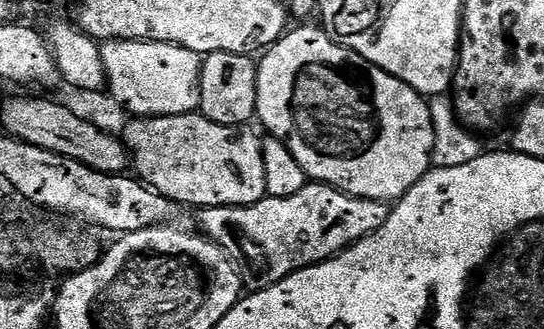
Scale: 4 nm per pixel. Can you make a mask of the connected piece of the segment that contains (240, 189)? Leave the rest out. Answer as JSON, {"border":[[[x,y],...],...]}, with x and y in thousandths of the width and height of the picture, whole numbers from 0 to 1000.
{"border":[[[369,340],[333,343],[331,350],[301,350],[300,356],[246,356],[226,386],[221,401],[221,426],[232,444],[241,480],[244,505],[252,514],[252,535],[274,571],[283,574],[294,593],[301,593],[311,611],[320,614],[322,626],[357,623],[364,635],[388,635],[390,629],[419,629],[421,623],[461,623],[482,608],[491,596],[489,556],[485,550],[485,471],[482,468],[480,413],[460,395],[460,386],[439,386],[436,380],[406,380],[404,374],[390,374],[390,362],[371,353]]]}

